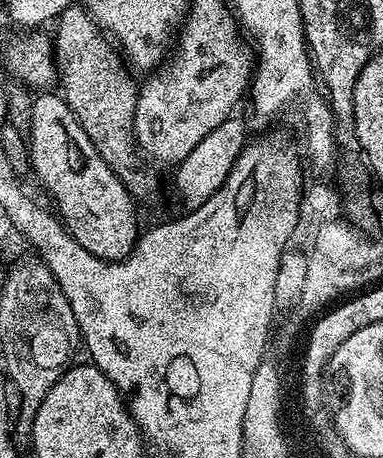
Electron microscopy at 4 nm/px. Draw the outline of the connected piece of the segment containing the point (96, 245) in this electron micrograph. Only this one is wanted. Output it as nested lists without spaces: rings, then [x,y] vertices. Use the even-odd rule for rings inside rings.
[[[41,92],[29,110],[29,130],[27,128],[27,160],[33,165],[33,174],[41,181],[41,186],[53,197],[55,213],[65,225],[69,235],[87,252],[104,258],[106,262],[120,262],[135,249],[139,237],[137,230],[137,210],[135,199],[124,184],[111,172],[107,160],[99,156],[95,144],[83,132],[79,120],[71,112],[65,99],[57,92]]]

